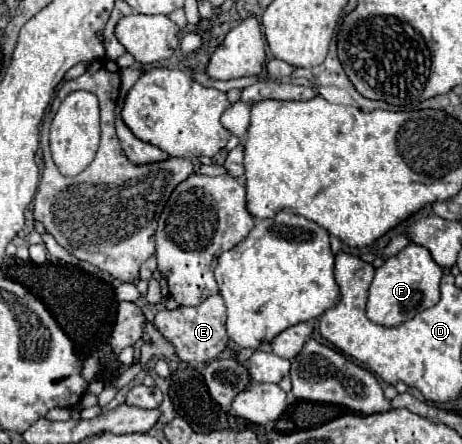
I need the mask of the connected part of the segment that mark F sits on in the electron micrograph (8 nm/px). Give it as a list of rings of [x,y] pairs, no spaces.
[[[408,243],[398,255],[384,261],[382,267],[376,269],[374,279],[370,283],[368,301],[366,301],[366,317],[382,327],[396,327],[424,309],[432,307],[440,299],[438,283],[442,279],[442,269],[434,263],[430,253],[414,243]]]

